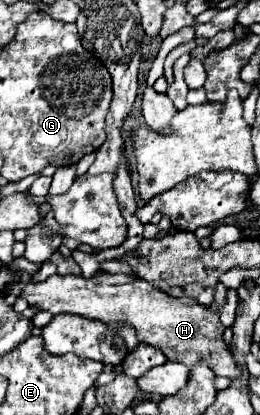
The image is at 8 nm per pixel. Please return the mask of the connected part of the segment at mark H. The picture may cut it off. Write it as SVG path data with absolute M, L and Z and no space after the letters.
M55 274L45 282L27 282L19 298L25 298L29 306L51 314L71 312L105 324L129 324L135 328L139 342L159 348L171 362L181 362L185 366L205 362L217 376L227 376L229 380L241 376L241 368L223 340L225 326L219 322L217 312L197 304L197 300L167 296L131 274L95 274L93 278Z

